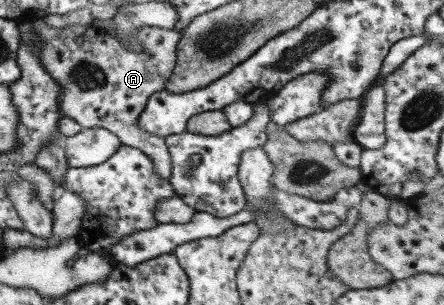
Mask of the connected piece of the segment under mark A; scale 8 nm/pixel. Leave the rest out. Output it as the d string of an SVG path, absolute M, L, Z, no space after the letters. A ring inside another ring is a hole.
M38 19L34 21L30 21L33 24L33 29L35 33L41 38L41 52L39 52L39 59L41 63L45 66L45 69L49 72L50 76L53 76L53 79L60 84L63 92L61 92L61 96L59 96L59 107L61 108L62 114L64 116L71 118L76 121L82 128L96 128L102 127L107 128L110 132L113 132L118 136L122 145L130 146L132 148L138 148L144 154L147 154L151 157L151 161L153 162L153 168L155 169L155 173L158 176L161 176L164 180L170 180L172 174L172 159L168 150L168 147L165 143L165 138L156 136L155 134L150 134L143 130L143 128L139 127L139 116L143 113L144 107L148 102L148 99L155 93L160 92L165 89L165 82L168 77L171 76L173 68L176 64L177 59L177 48L178 43L181 39L181 33L178 30L174 29L164 29L160 27L153 26L143 26L137 30L137 41L141 44L140 51L133 51L132 49L126 48L118 39L114 38L112 35L108 35L105 32L99 32L92 25L87 25L80 29L76 25L65 26L64 28L56 28L52 26L50 19Z

